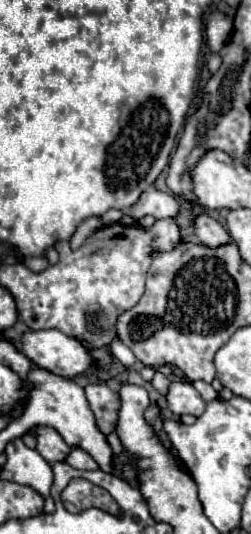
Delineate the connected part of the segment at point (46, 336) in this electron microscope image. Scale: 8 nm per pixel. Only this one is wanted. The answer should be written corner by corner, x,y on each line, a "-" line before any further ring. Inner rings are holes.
29,330
21,336
23,354
39,368
63,378
75,378
87,368
97,366
93,350
59,330

